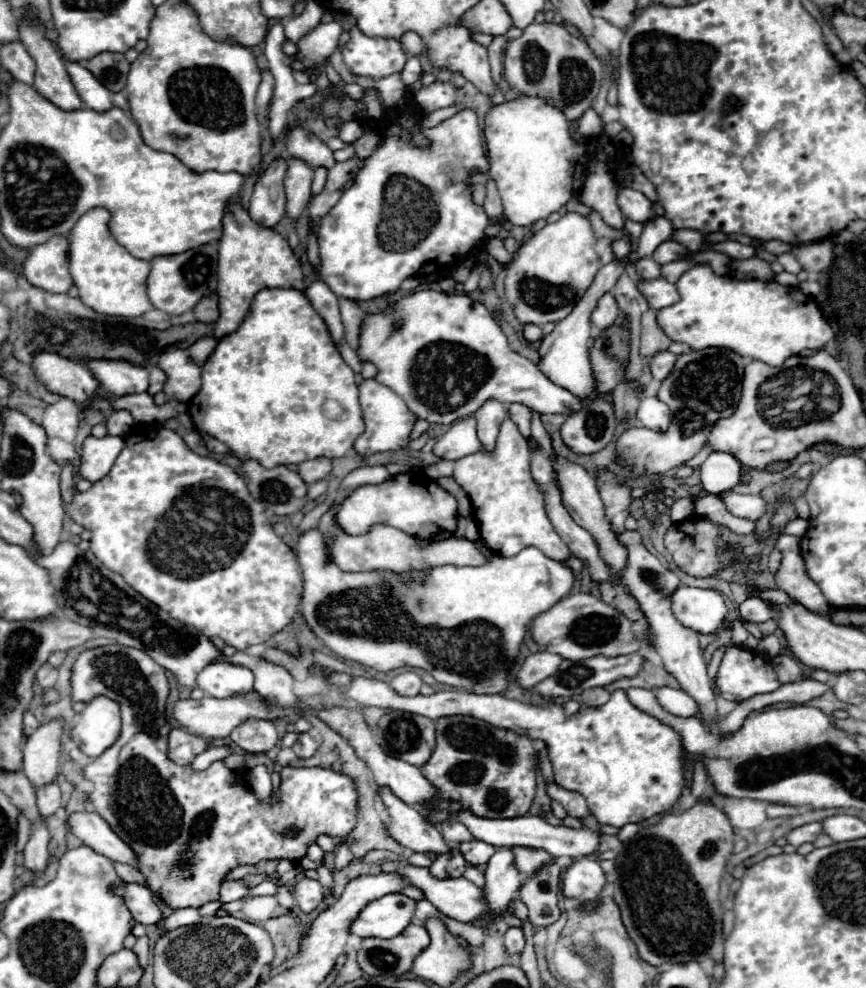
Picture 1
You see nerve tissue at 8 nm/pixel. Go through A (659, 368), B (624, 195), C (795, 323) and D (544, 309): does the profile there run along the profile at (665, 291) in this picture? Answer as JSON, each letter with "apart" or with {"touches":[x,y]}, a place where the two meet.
{"A":"apart","B":"apart","C":{"touches":[675,302]},"D":"apart"}

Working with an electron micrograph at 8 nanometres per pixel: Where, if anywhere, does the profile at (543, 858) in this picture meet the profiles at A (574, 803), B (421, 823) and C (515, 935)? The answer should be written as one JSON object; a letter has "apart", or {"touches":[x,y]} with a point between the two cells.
{"A":"apart","B":"apart","C":"apart"}

